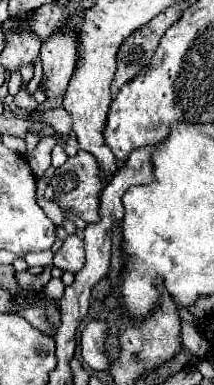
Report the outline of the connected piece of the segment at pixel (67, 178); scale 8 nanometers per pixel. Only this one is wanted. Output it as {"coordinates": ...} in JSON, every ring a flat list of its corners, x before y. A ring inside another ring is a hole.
{"coordinates":[[80,150,76,156,68,158,64,166,56,168,56,174,52,178,52,188,54,188,54,202,60,206,62,212,72,212,74,216,82,218,86,224,98,222,100,192,104,188,104,182,100,178,100,168,92,154]]}

